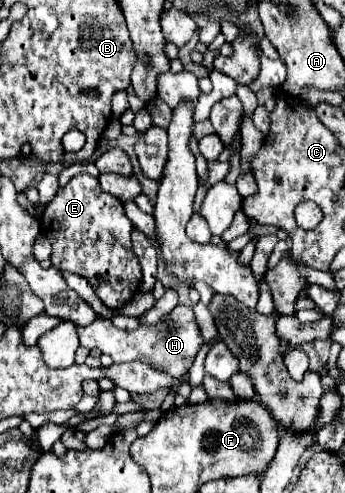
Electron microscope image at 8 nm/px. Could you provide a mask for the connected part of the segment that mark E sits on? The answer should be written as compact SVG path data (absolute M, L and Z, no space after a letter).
M85 173L75 175L67 183L67 187L59 189L57 195L53 197L53 201L45 207L43 217L41 217L41 233L53 245L53 253L51 253L53 267L85 277L91 283L97 297L109 309L123 307L135 295L137 281L141 279L141 265L139 265L139 261L137 261L137 257L131 249L131 237L129 237L131 229L133 229L133 223L125 217L123 203L117 197L105 193L99 185L97 177L91 177L91 175L85 175Z

